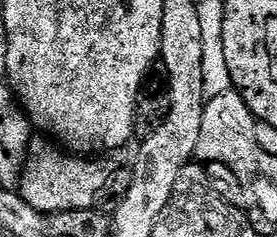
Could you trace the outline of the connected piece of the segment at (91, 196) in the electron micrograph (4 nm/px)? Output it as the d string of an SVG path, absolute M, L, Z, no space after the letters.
M35 134L27 144L27 161L23 164L17 191L25 198L25 202L29 202L29 206L33 206L33 210L44 214L95 208L95 199L108 191L111 176L117 171L117 164L111 160L114 159L84 158L72 154L54 139Z

